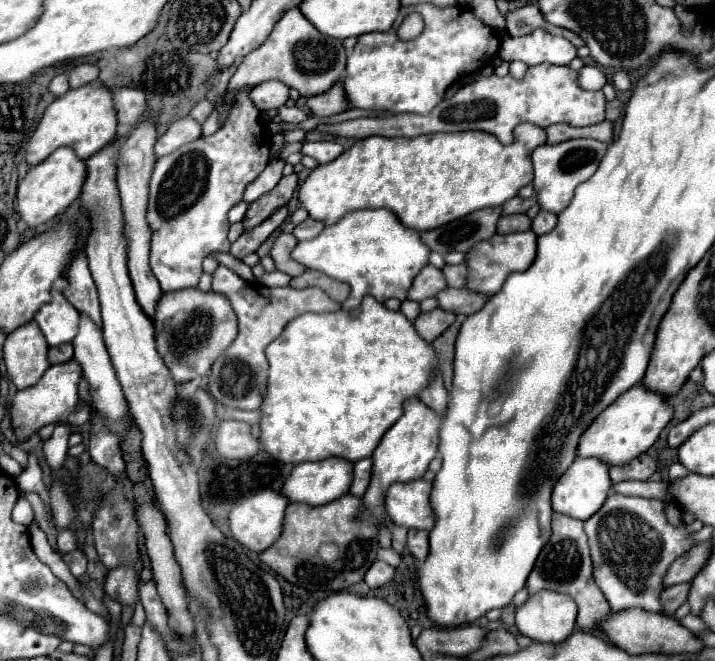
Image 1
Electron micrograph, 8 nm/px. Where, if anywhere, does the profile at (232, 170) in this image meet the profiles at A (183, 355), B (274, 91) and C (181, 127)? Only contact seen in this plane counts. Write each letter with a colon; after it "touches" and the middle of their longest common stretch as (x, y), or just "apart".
A: touches (181, 290)
B: touches (251, 101)
C: touches (179, 147)

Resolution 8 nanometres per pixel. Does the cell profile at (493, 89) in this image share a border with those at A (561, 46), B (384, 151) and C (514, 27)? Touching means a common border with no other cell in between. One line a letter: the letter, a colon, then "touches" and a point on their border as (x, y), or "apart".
A: touches (549, 64)
B: touches (458, 131)
C: apart

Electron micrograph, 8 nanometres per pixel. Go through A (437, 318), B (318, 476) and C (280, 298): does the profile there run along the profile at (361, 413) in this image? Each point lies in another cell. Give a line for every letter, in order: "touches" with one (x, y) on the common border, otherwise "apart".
A: touches (419, 335)
B: touches (324, 459)
C: touches (276, 337)

